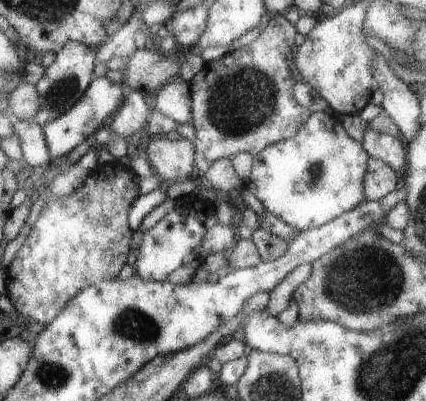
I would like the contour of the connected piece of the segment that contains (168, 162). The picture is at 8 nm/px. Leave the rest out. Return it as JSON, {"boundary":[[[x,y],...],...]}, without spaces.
{"boundary":[[[152,137],[147,143],[146,154],[152,172],[164,180],[187,179],[194,162],[192,144],[187,139]]]}

